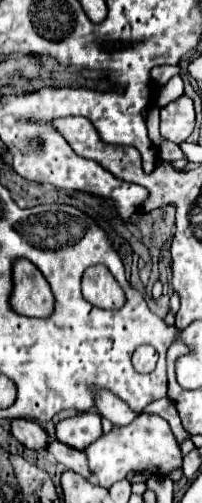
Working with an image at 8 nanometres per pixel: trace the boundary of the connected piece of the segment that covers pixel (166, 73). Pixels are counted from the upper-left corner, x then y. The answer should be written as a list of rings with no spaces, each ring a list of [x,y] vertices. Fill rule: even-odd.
[[[161,65],[154,67],[151,72],[151,79],[157,84],[163,86],[169,79],[175,76],[175,69],[179,67],[178,65]]]

